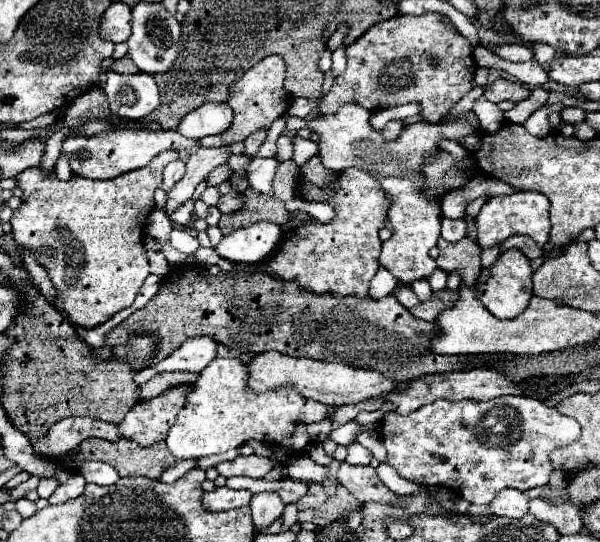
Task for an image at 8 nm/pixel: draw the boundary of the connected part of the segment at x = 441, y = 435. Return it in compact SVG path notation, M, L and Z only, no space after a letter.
M499 396L487 402L431 402L407 416L387 412L383 418L383 444L387 448L387 464L391 464L401 478L417 484L435 484L453 490L459 498L471 504L489 504L503 488L513 486L529 490L545 486L551 474L549 454L561 444L571 444L581 434L577 420L563 416L545 402L527 396Z

